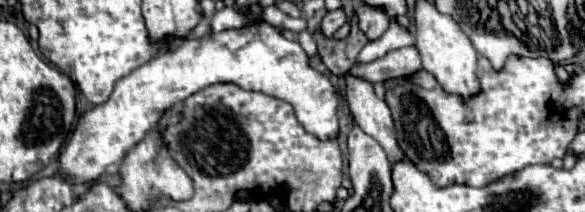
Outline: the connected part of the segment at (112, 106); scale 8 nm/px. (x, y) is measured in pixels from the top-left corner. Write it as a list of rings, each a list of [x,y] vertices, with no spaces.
[[[258,22],[244,30],[208,34],[204,40],[182,40],[174,50],[160,52],[132,74],[120,78],[104,104],[80,116],[68,146],[60,152],[60,174],[68,184],[96,182],[110,164],[118,164],[146,132],[156,128],[164,110],[218,82],[234,82],[244,90],[260,90],[286,100],[294,106],[296,118],[308,132],[320,140],[338,136],[338,92],[332,80],[308,64],[308,56],[298,42],[290,42],[274,26]]]

